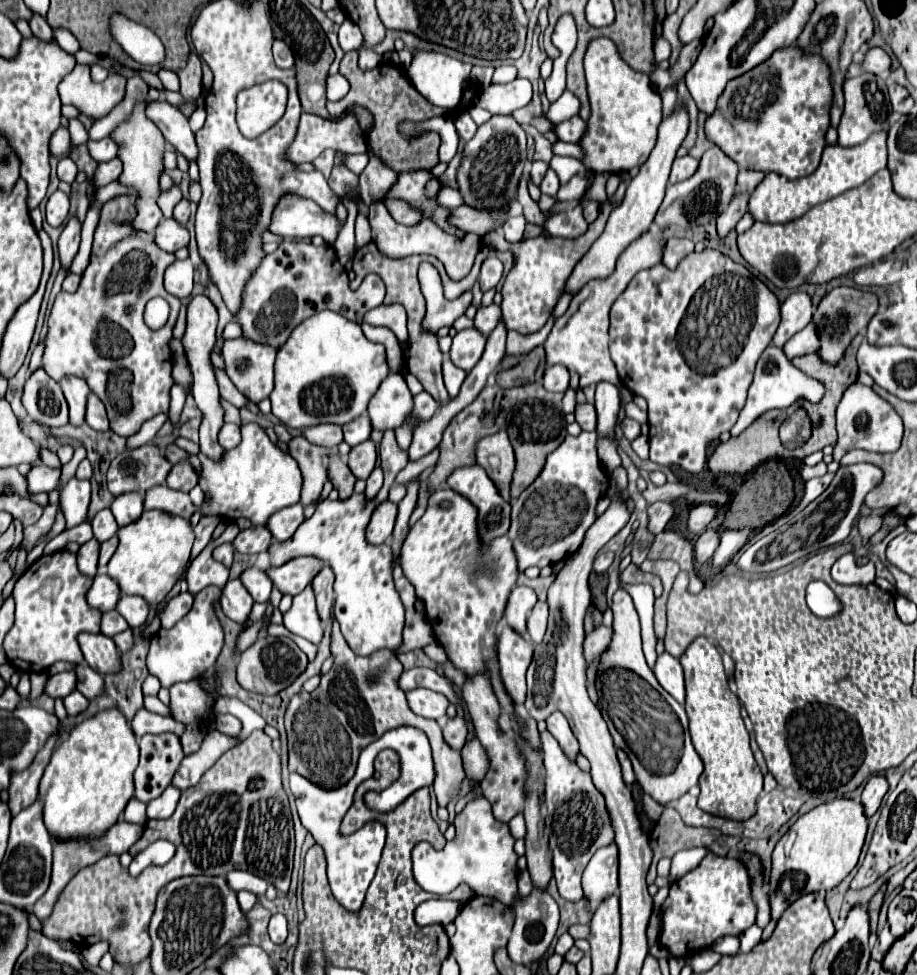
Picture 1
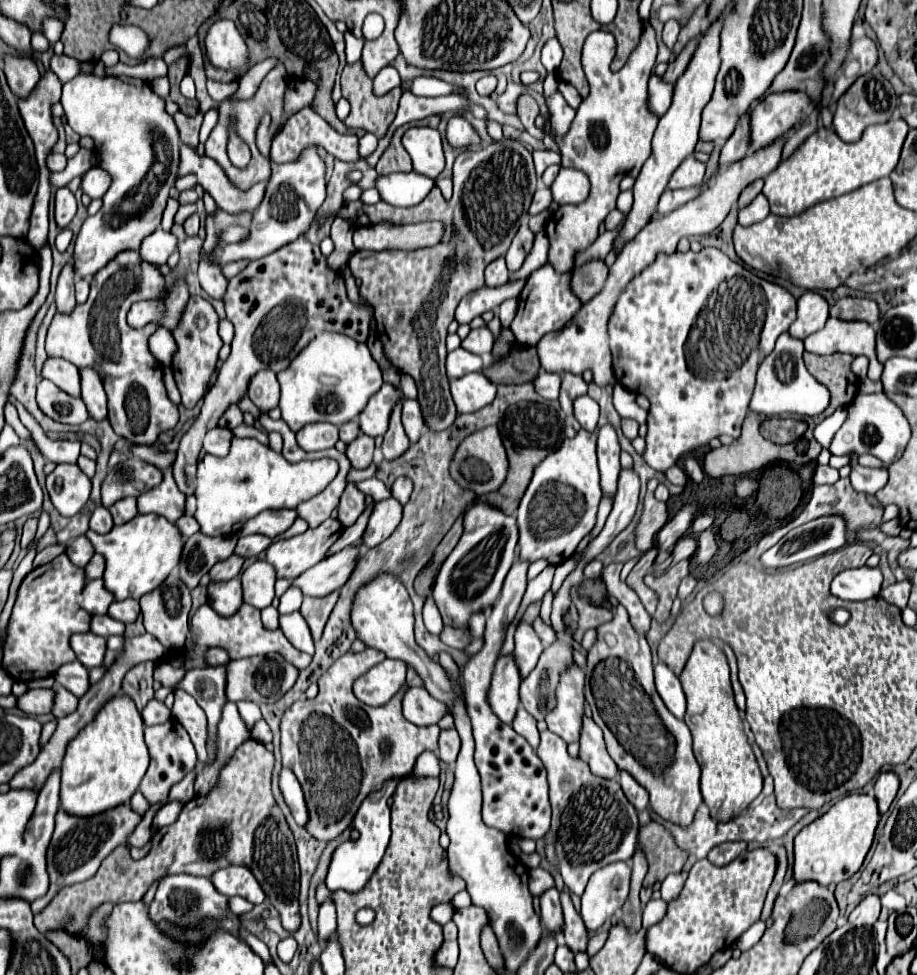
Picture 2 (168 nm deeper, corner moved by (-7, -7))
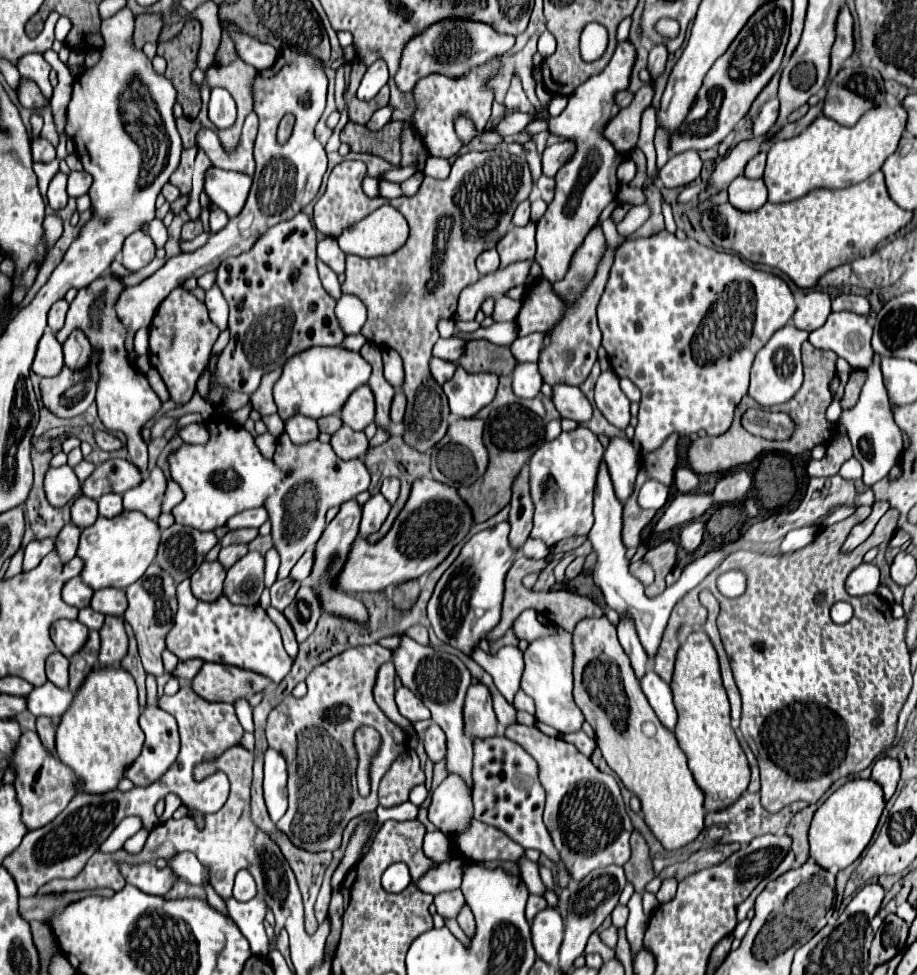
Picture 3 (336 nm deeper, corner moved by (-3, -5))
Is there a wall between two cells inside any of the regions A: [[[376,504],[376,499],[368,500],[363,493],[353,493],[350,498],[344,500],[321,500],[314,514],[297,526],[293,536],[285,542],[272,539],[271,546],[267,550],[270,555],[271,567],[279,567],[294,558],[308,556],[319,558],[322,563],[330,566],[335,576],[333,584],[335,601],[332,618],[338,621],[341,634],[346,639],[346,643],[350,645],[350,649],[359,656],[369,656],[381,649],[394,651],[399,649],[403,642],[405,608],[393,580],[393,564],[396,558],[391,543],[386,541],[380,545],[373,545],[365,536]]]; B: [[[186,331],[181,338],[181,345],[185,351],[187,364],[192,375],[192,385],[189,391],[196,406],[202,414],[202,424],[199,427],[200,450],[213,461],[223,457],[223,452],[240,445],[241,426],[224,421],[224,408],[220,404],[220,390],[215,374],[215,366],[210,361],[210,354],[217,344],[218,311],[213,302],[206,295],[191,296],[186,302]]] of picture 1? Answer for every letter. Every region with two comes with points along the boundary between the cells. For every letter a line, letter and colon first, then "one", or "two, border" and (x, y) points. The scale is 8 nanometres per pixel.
A: one
B: two, border (225, 422), (219, 428), (216, 439), (224, 450)

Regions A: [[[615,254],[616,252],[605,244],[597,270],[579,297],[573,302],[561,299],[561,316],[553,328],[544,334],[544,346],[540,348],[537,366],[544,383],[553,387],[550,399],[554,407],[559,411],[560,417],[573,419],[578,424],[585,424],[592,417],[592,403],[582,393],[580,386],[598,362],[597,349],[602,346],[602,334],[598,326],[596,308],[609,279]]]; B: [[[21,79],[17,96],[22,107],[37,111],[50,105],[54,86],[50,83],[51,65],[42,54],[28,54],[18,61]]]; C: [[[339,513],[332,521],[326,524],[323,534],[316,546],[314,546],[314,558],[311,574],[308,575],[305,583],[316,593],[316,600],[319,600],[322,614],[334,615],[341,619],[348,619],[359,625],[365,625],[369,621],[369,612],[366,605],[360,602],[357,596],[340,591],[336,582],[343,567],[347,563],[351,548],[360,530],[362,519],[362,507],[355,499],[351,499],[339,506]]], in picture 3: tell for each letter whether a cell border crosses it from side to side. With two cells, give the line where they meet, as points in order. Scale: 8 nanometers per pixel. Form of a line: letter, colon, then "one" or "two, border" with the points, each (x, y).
A: two, border (551, 385), (564, 382), (579, 386)
B: two, border (21, 78), (33, 81), (42, 94), (49, 98)
C: one

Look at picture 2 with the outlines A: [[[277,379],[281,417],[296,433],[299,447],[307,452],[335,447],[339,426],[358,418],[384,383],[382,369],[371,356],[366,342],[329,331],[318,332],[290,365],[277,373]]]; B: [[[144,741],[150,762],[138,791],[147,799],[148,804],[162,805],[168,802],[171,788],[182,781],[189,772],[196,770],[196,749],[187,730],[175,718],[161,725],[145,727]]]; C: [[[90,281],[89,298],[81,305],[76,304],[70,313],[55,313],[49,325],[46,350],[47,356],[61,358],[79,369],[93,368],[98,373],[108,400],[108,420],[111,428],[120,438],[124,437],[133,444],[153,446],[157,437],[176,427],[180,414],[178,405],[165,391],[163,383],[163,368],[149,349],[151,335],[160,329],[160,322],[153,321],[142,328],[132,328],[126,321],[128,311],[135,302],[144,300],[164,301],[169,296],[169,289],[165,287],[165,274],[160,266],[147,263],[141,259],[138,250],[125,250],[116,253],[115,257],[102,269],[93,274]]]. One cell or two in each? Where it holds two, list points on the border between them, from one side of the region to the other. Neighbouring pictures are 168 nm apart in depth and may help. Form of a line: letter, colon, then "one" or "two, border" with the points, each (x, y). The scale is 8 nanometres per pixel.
A: two, border (338, 426), (326, 421), (310, 422), (296, 433)
B: one
C: one

